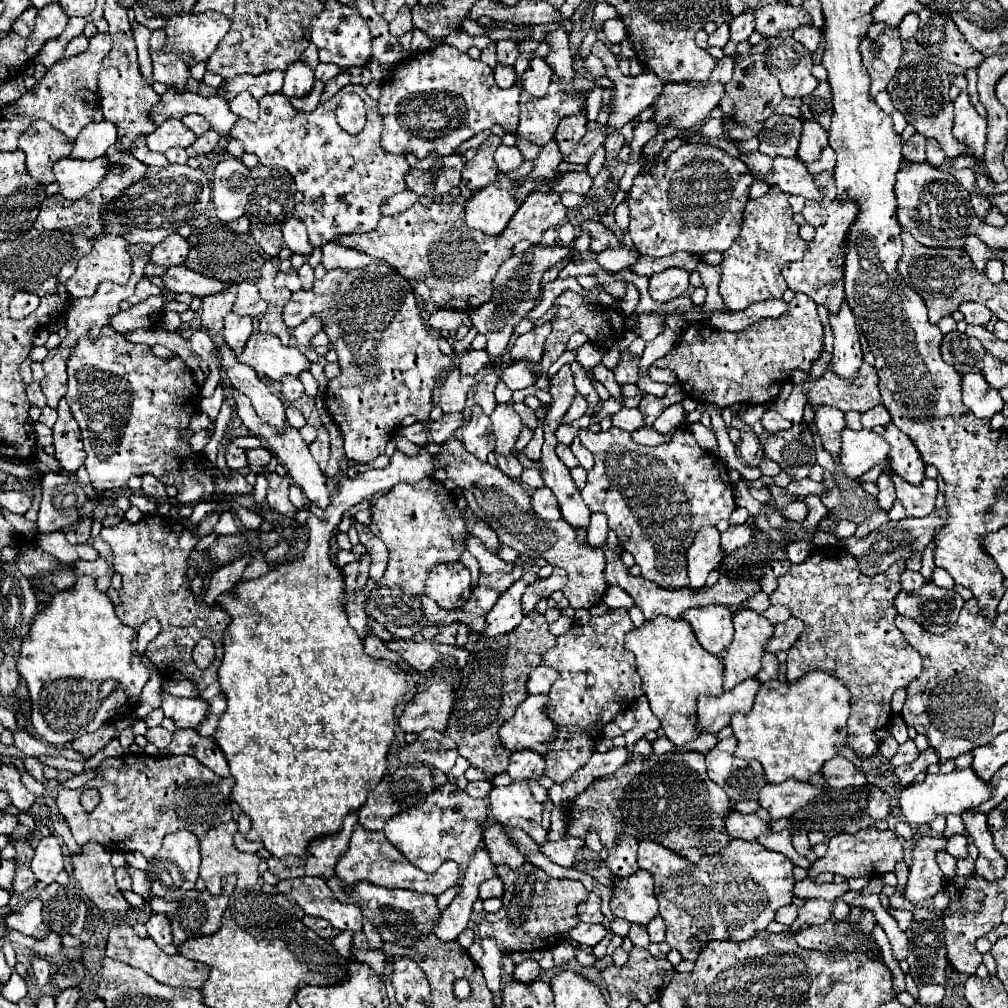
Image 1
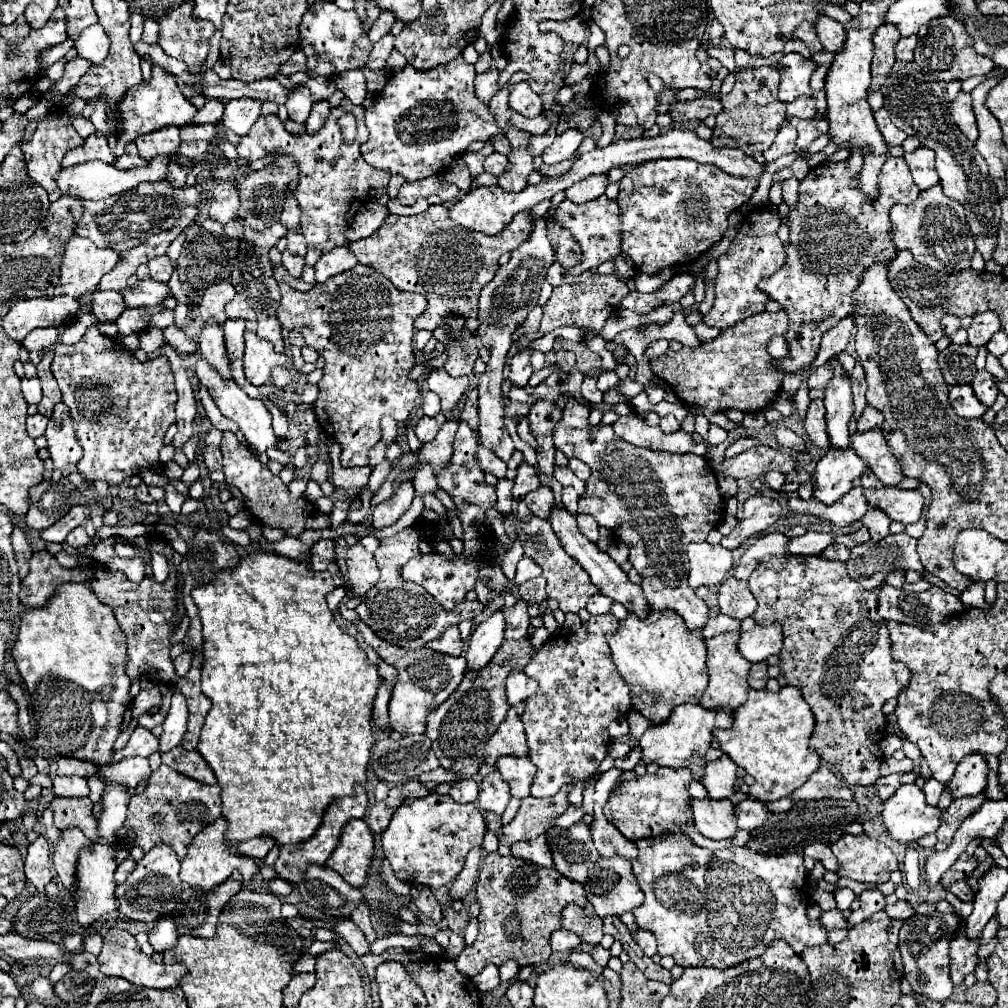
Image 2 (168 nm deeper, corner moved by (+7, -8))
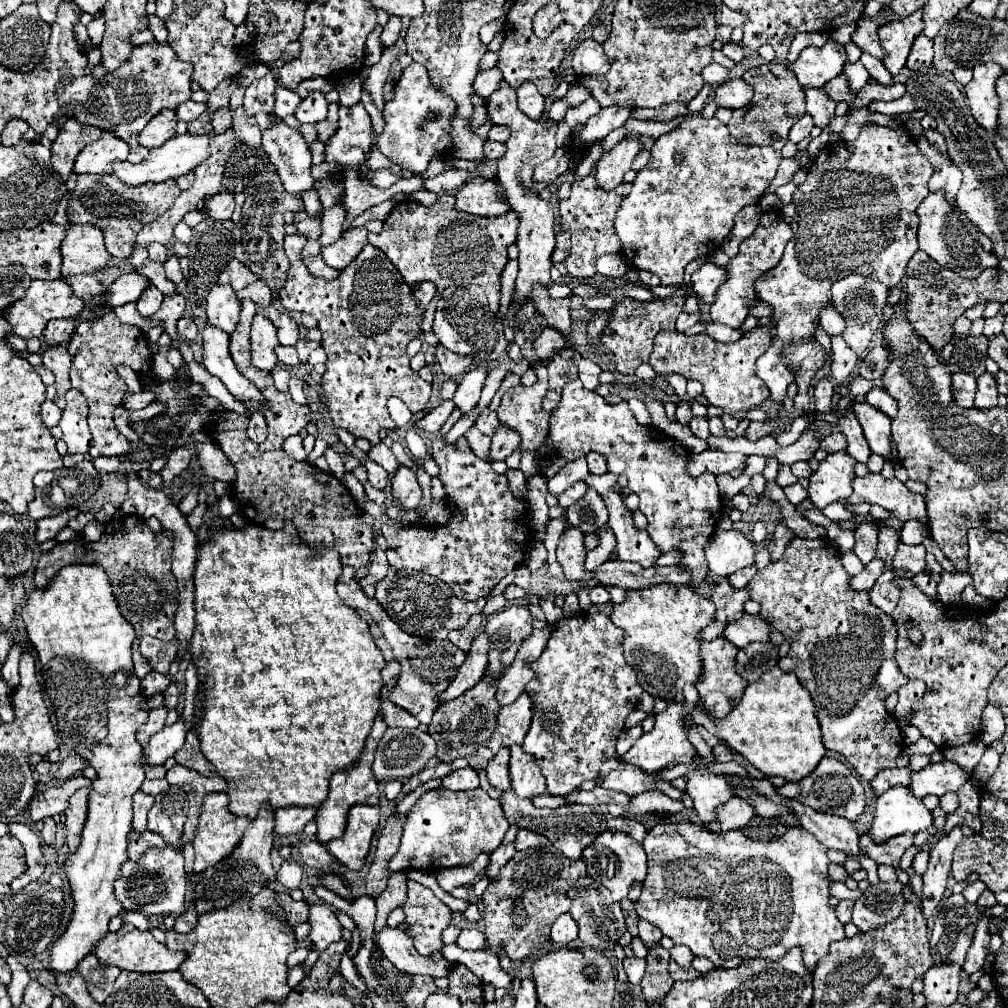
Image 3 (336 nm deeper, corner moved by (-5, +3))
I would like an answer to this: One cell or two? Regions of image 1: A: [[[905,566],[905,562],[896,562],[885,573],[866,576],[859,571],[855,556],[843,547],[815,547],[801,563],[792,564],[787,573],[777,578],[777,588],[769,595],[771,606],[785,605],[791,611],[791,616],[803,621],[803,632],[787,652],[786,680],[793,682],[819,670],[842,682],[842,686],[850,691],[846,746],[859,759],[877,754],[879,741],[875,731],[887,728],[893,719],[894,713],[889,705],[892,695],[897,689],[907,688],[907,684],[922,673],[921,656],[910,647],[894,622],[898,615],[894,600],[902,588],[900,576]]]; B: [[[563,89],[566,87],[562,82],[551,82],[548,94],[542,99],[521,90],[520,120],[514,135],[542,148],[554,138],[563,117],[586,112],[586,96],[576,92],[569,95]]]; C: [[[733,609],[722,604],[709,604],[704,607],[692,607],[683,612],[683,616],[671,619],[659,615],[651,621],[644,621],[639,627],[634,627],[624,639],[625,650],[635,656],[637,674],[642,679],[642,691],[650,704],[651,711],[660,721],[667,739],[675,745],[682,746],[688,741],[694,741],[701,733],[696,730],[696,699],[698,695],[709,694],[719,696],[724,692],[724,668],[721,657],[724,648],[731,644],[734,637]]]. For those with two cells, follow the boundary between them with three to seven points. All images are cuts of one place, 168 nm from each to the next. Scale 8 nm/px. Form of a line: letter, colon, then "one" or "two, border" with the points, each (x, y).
A: one
B: one
C: two, border (682, 618), (690, 624), (696, 640), (706, 650), (720, 658)

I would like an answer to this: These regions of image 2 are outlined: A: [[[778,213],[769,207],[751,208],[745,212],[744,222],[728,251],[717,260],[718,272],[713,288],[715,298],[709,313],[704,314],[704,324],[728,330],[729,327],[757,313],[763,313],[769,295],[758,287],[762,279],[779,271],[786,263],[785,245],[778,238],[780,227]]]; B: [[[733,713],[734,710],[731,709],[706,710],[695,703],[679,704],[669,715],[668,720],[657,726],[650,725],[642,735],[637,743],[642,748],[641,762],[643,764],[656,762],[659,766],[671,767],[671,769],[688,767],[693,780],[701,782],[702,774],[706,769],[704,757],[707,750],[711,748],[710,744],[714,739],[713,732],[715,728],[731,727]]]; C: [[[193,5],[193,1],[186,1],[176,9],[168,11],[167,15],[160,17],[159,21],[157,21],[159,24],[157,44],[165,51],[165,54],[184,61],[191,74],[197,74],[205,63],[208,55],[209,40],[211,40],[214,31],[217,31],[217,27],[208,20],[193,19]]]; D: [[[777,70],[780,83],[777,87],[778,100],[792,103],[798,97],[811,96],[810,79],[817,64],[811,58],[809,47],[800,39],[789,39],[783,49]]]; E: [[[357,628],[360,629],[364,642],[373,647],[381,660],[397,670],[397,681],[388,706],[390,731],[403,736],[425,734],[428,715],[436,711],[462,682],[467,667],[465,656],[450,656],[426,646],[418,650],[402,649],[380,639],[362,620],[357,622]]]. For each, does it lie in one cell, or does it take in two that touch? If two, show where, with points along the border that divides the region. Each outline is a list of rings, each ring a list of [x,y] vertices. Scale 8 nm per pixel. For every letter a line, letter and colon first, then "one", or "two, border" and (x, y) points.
A: one
B: one
C: one
D: two, border (784, 54), (786, 52), (799, 52), (803, 56), (810, 58)
E: one

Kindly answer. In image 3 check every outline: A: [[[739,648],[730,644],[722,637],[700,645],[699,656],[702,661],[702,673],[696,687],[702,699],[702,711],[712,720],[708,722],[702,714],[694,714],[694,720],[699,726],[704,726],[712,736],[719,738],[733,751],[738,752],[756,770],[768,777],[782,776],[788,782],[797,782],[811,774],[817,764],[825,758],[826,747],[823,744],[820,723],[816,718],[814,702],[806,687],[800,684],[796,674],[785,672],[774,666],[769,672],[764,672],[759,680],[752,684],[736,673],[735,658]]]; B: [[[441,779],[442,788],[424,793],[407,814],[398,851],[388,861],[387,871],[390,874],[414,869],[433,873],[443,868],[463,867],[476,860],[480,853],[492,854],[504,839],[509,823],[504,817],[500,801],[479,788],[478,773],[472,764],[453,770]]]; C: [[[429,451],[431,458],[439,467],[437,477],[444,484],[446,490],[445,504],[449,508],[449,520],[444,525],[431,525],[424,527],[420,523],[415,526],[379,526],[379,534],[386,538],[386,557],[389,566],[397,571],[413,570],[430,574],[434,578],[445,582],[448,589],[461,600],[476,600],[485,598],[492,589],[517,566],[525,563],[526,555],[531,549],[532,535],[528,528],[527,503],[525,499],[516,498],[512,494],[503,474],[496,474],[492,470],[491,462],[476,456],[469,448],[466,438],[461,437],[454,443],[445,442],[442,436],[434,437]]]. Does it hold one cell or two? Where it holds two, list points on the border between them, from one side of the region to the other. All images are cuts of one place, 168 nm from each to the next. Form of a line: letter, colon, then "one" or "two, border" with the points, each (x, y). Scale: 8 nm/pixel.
A: two, border (747, 684), (741, 696), (733, 705), (733, 708), (718, 720)
B: two, border (478, 787), (465, 790), (442, 788)
C: one

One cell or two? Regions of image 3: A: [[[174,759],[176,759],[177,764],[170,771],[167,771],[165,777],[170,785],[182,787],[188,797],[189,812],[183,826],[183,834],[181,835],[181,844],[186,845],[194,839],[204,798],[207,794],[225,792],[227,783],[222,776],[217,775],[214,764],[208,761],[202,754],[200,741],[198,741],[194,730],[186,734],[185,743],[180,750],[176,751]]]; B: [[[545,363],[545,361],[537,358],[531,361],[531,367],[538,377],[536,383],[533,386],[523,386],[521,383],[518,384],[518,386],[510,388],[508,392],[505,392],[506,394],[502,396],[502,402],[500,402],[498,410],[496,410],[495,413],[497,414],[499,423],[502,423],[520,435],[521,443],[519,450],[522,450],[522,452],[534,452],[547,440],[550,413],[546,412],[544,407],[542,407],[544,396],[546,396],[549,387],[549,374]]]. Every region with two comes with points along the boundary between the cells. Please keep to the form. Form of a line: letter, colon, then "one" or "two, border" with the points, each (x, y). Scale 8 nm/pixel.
A: two, border (177, 764), (180, 763), (185, 767), (195, 769), (205, 776), (216, 775)
B: one

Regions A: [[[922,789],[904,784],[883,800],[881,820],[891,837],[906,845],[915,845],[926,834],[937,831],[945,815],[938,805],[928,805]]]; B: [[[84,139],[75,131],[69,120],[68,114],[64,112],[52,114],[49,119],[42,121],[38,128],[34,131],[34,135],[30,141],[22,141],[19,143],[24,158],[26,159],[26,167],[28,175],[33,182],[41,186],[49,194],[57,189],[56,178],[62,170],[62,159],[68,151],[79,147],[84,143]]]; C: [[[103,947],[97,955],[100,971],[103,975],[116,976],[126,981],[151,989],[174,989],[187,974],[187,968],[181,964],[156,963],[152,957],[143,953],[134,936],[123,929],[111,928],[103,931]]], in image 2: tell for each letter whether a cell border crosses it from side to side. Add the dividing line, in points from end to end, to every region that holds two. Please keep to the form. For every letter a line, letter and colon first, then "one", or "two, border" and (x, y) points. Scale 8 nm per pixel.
A: one
B: one
C: one

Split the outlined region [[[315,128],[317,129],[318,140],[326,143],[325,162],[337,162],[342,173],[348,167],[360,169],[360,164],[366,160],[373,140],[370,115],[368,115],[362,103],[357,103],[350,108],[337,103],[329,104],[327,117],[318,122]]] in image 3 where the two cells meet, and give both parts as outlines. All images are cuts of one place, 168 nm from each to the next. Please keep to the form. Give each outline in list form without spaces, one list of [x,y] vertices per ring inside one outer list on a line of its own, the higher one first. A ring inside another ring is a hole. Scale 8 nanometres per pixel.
[[[329,104],[327,117],[315,126],[318,133],[318,140],[327,143],[339,127],[339,104]]]
[[[357,103],[350,108],[339,105],[339,127],[336,133],[330,137],[330,140],[325,144],[325,162],[337,162],[342,173],[346,171],[348,167],[360,169],[360,164],[366,160],[366,155],[368,155],[372,140],[372,123],[370,115],[368,115],[364,105]]]

